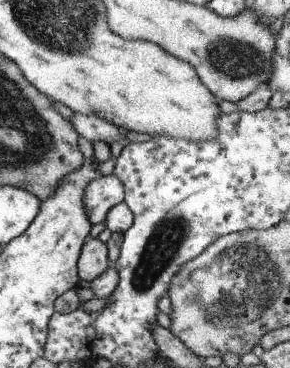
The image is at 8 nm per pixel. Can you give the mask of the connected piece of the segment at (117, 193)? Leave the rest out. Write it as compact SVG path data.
M113 173L93 179L89 185L85 185L83 203L89 213L87 215L89 223L91 225L104 223L107 210L121 203L123 197L125 197L123 183Z

